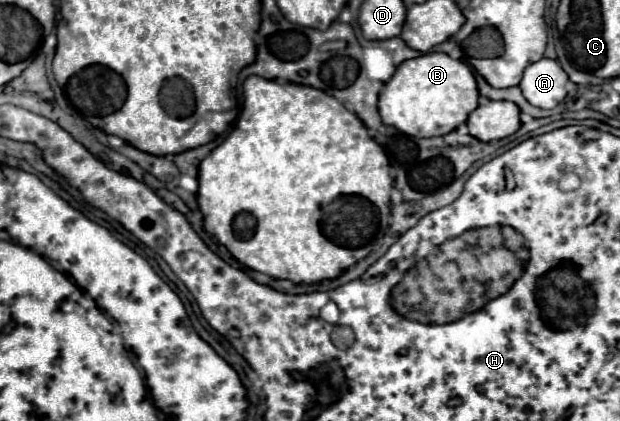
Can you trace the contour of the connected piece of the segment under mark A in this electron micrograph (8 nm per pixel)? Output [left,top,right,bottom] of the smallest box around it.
[519,57,569,109]

